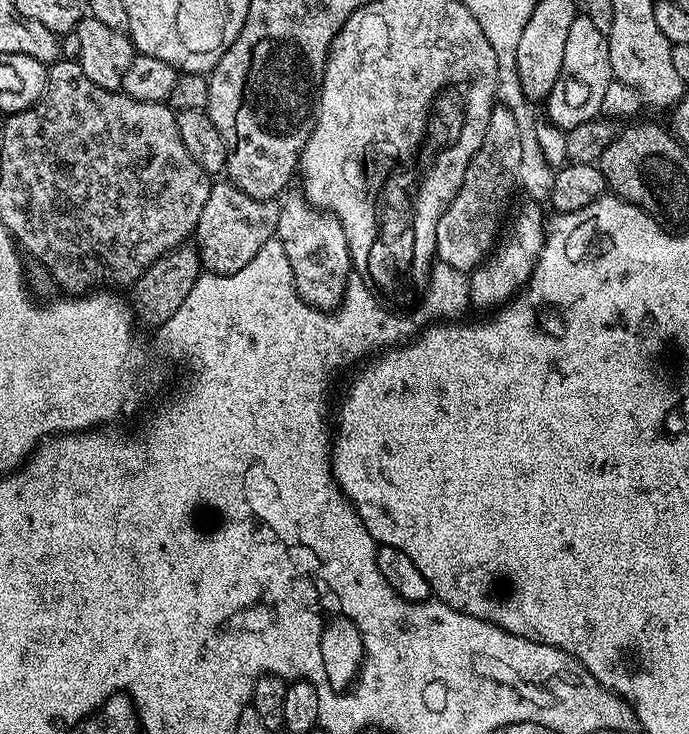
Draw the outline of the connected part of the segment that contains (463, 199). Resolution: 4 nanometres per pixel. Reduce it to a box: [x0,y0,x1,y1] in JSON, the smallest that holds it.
[436,107,521,273]

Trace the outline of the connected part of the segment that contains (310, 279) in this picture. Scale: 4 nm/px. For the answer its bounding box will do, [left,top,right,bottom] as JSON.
[275,191,353,310]

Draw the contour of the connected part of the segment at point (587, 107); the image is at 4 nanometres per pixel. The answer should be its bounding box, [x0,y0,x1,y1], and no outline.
[547,14,614,130]

